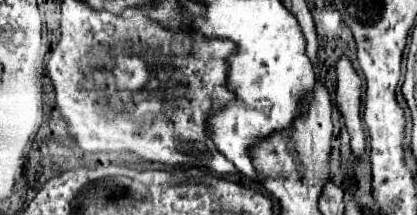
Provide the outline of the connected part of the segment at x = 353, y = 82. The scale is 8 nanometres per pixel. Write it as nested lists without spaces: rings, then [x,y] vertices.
[[[346,56],[338,60],[336,72],[338,72],[336,104],[348,128],[348,134],[350,134],[350,148],[356,156],[362,156],[364,144],[366,144],[366,136],[364,136],[364,128],[360,120],[360,84],[362,80],[352,68],[350,60],[346,60]]]

